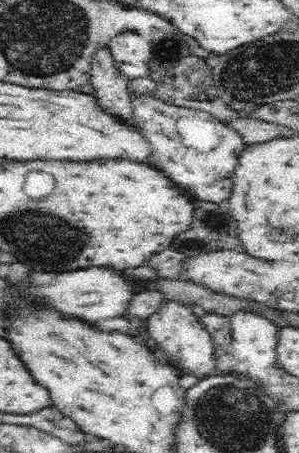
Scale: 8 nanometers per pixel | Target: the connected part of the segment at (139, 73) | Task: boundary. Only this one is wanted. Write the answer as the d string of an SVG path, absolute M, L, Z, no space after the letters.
M123 32L111 39L106 47L125 81L145 84L150 74L149 42L141 40L134 32Z

